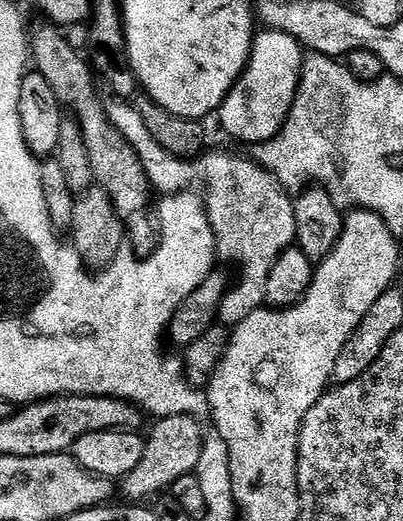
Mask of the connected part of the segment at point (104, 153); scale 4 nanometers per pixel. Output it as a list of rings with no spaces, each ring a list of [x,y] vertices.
[[[54,24],[44,25],[44,30],[32,29],[29,34],[29,58],[34,69],[45,80],[49,80],[53,92],[57,92],[60,106],[66,108],[78,122],[83,133],[83,143],[89,152],[92,179],[103,190],[109,192],[120,218],[129,222],[129,246],[140,258],[148,258],[157,245],[157,226],[154,221],[139,218],[147,210],[153,199],[153,191],[145,176],[145,168],[134,148],[127,143],[125,136],[107,118],[104,103],[99,103],[95,95],[93,71],[88,59],[69,44],[66,33]]]

